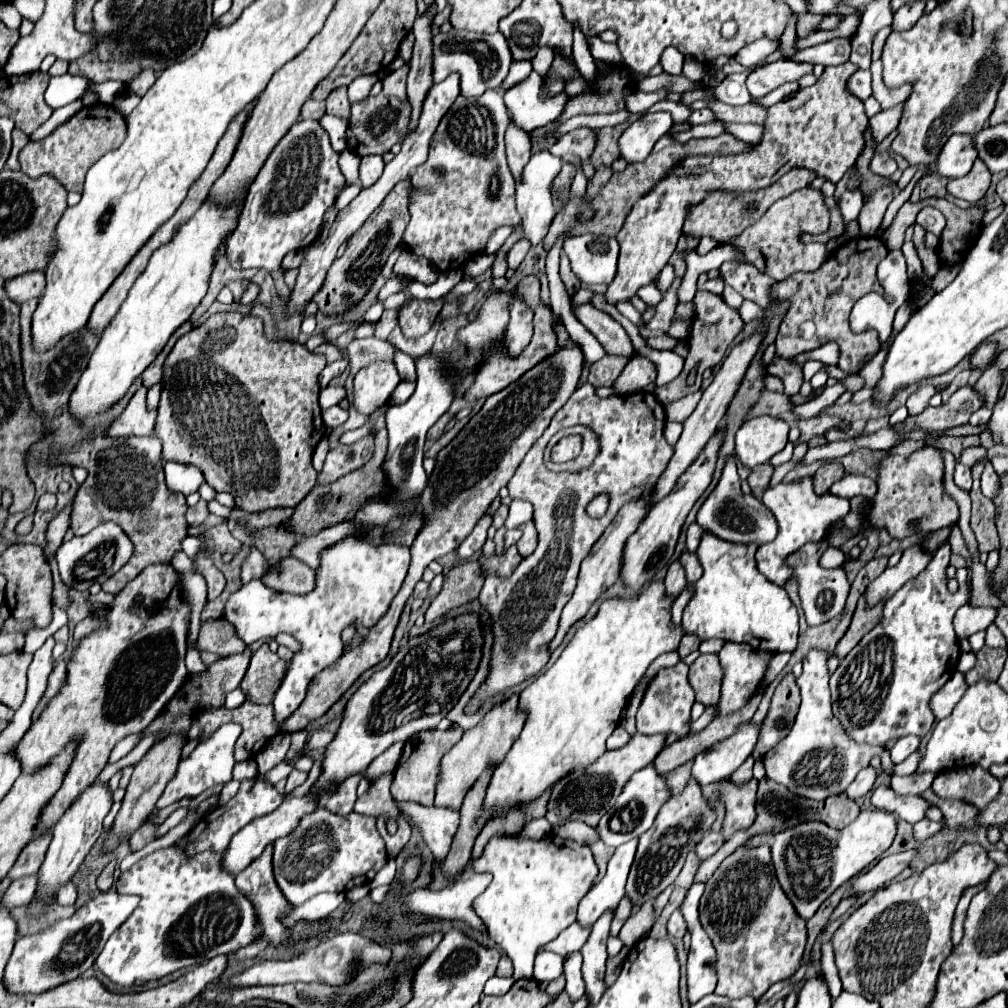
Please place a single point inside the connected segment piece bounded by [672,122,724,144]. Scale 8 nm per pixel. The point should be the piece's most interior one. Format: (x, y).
(714, 129)

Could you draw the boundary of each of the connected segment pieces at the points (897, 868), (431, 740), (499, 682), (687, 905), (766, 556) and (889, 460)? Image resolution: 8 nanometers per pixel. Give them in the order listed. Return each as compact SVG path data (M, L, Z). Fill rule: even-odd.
M908 850L908 852L900 852L900 854L892 854L892 856L882 858L872 870L868 870L868 872L864 872L852 880L848 894L850 896L862 896L866 892L882 888L886 882L894 880L904 868L908 868L914 854L916 854L916 850Z
M450 728L450 730L426 730L416 736L412 736L404 744L402 758L394 770L394 780L392 780L392 798L396 802L418 802L424 806L434 804L434 794L436 794L436 784L440 780L440 760L442 756L460 740L462 730L460 728Z
M584 384L570 396L542 438L530 448L508 482L508 490L512 498L532 502L538 546L528 558L522 558L512 576L498 578L496 574L486 574L480 600L492 614L496 642L492 648L490 676L466 708L468 714L476 712L480 700L492 698L498 692L536 676L546 666L550 658L550 642L558 632L562 608L576 588L582 560L604 534L618 510L626 502L638 498L644 490L650 490L672 458L674 448L664 440L664 422L664 408L650 392L612 396L604 400L596 394L592 384ZM574 424L584 424L598 436L600 452L596 460L580 472L550 472L544 464L544 448L560 428ZM592 494L594 498L598 494L606 494L610 498L608 510L602 518L590 518L586 512Z
M692 884L684 902L682 914L692 934L692 946L688 952L686 980L688 980L688 1002L694 1004L706 994L712 994L716 988L716 950L708 934L698 920L698 902L704 892L704 884Z
M804 478L798 484L780 482L776 486L766 488L766 492L762 494L762 504L774 514L774 518L778 522L778 536L776 536L774 542L762 544L758 548L758 552L756 552L756 568L772 584L778 584L778 586L784 586L788 580L794 578L792 566L788 566L786 558L796 554L808 542L824 540L830 526L836 524L838 520L846 518L846 514L850 512L850 502L846 498L832 496L830 492L826 492L824 496L816 496L810 478Z
M920 448L916 450L912 456L904 458L899 455L890 455L880 462L878 468L878 478L876 478L876 494L868 500L868 516L864 516L860 530L882 530L886 528L888 534L896 540L904 540L908 536L914 536L914 528L912 526L920 526L920 532L934 532L940 528L948 528L948 526L956 526L958 518L960 518L960 508L958 502L946 494L942 478L944 478L944 458L942 452L936 448Z

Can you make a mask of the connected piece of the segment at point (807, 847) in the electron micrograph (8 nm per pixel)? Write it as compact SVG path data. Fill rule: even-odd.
M864 810L858 818L844 830L832 830L826 824L810 822L778 832L772 842L772 862L776 868L778 882L786 896L790 898L796 912L810 920L820 904L846 880L856 876L876 858L880 858L894 842L898 818L882 810Z

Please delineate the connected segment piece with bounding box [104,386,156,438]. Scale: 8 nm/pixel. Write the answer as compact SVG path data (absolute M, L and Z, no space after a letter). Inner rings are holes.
M140 386L136 394L130 398L124 412L104 430L108 436L150 436L156 424L156 410L146 410L146 388Z

